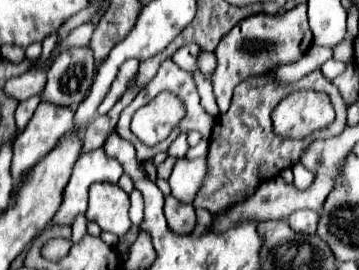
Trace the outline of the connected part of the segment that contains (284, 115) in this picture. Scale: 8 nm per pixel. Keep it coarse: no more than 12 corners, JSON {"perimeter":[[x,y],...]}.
{"perimeter":[[298,91],[272,111],[274,133],[304,139],[334,121],[326,93]]}

